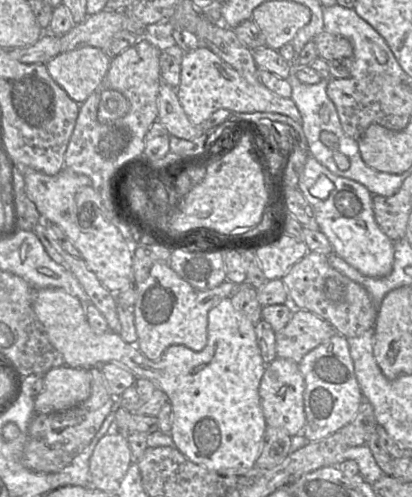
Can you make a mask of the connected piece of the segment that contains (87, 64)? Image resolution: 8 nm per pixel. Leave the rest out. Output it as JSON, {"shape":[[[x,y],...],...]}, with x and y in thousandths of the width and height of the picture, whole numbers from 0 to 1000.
{"shape":[[[199,95],[141,109],[109,133],[165,193],[199,209],[248,169],[267,123],[243,97]]]}

